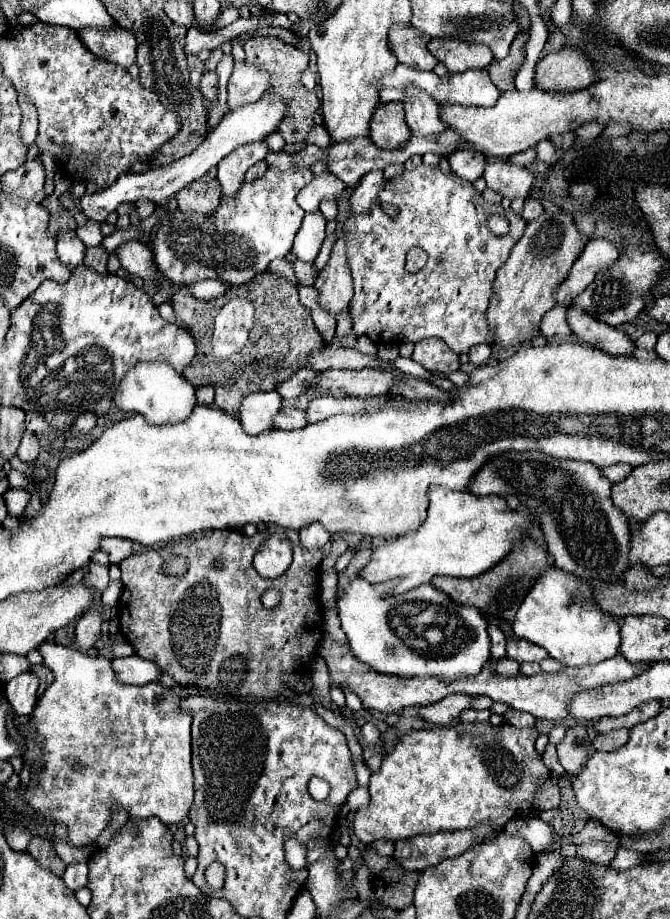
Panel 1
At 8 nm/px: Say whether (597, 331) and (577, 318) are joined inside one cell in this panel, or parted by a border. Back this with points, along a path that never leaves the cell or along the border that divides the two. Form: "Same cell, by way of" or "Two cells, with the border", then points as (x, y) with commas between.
Same cell, by way of (586, 334)

